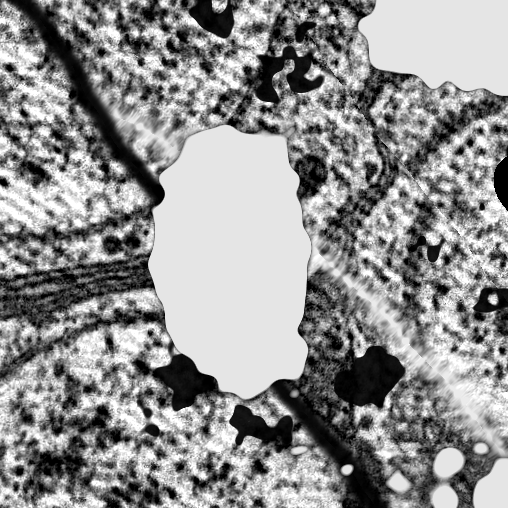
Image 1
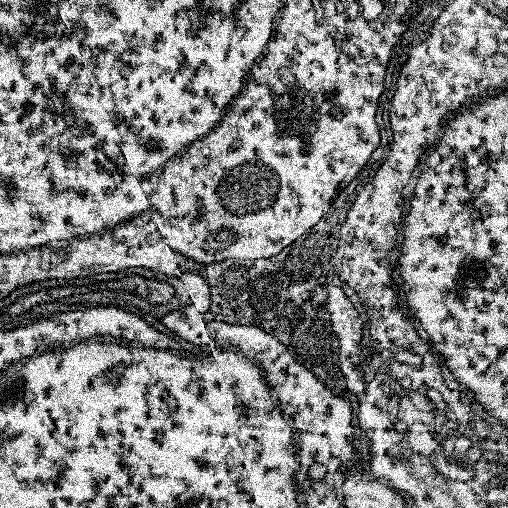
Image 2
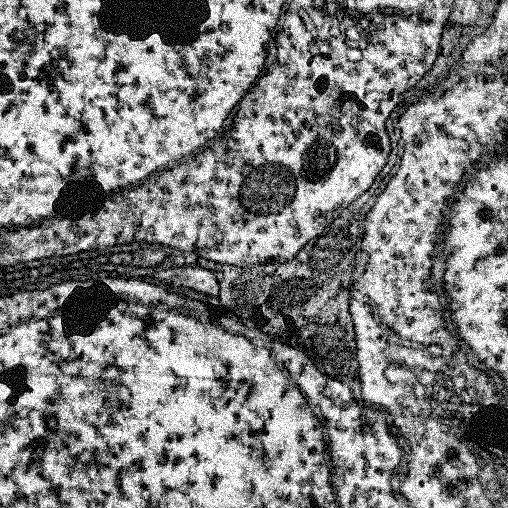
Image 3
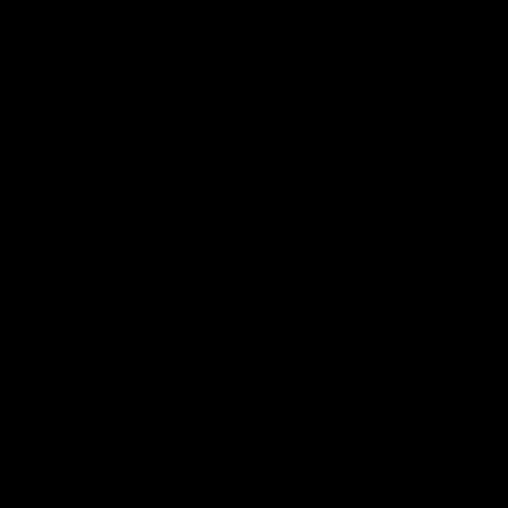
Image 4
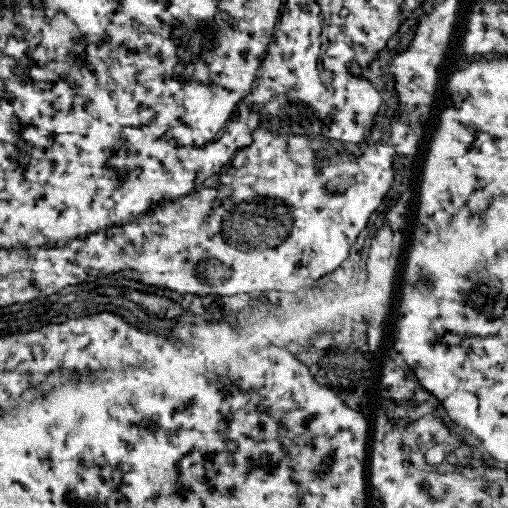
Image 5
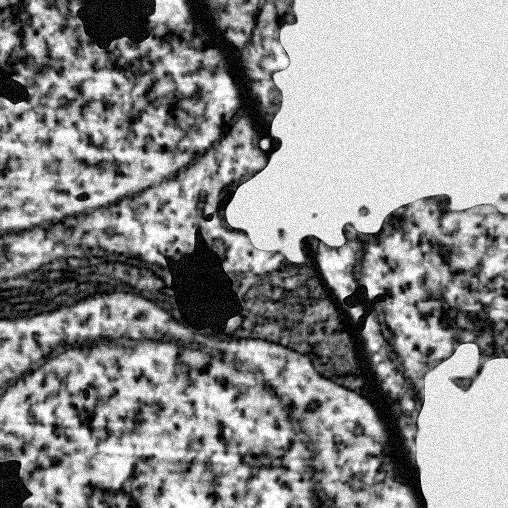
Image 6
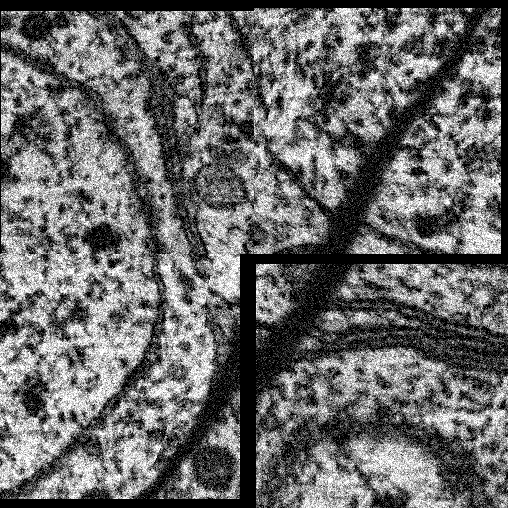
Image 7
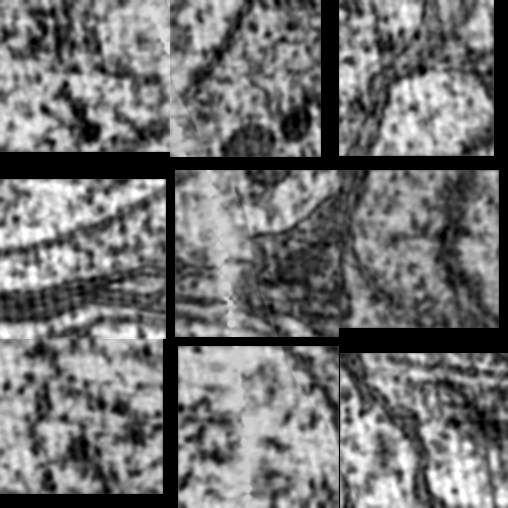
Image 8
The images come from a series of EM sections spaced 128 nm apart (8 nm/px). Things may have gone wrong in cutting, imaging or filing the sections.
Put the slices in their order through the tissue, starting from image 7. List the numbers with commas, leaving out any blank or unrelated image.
7, 5, 6, 2, 1, 3, 8

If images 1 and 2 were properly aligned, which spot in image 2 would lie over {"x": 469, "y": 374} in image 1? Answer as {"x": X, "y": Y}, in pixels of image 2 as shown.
{"x": 475, "y": 341}

